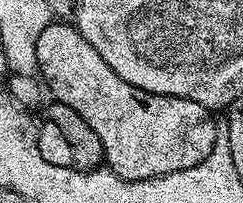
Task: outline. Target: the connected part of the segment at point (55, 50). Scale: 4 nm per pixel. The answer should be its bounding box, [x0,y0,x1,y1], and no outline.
[36,20,217,180]

